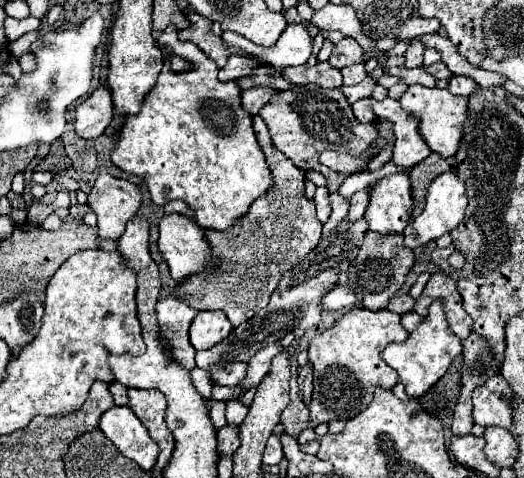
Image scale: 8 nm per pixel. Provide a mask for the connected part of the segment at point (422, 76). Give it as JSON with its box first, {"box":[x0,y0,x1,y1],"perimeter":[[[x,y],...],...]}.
{"box":[387,67,435,87],"perimeter":[[[391,67],[387,69],[387,74],[401,77],[407,85],[411,83],[421,83],[425,87],[435,87],[435,77],[431,73],[427,73],[425,67],[411,67],[411,69],[405,69],[405,67]]]}

